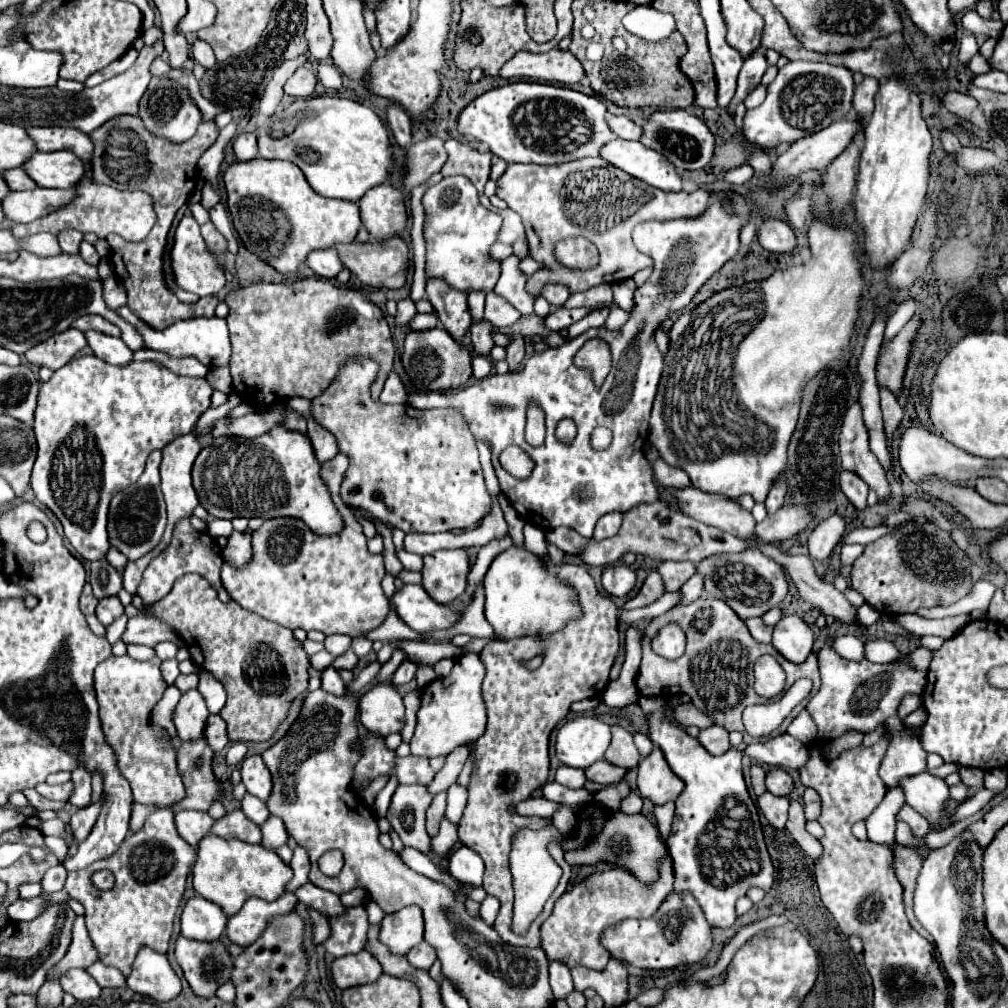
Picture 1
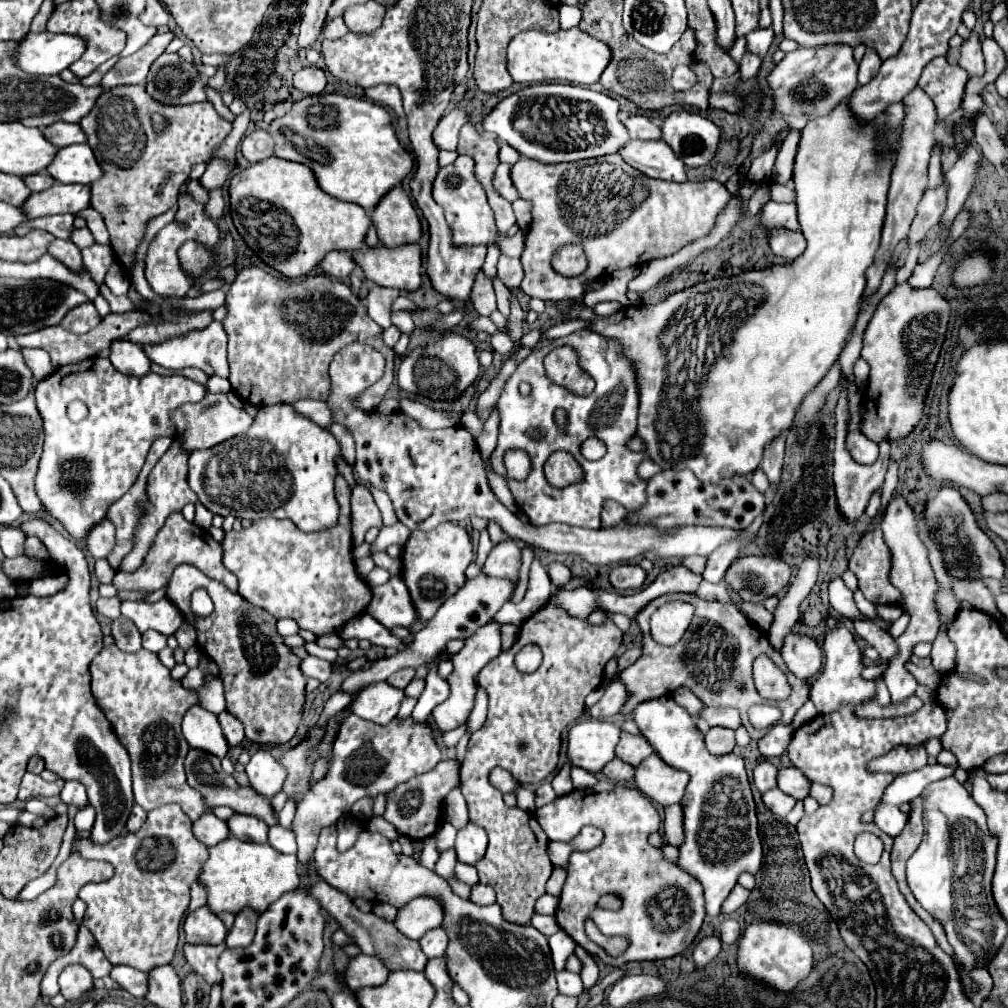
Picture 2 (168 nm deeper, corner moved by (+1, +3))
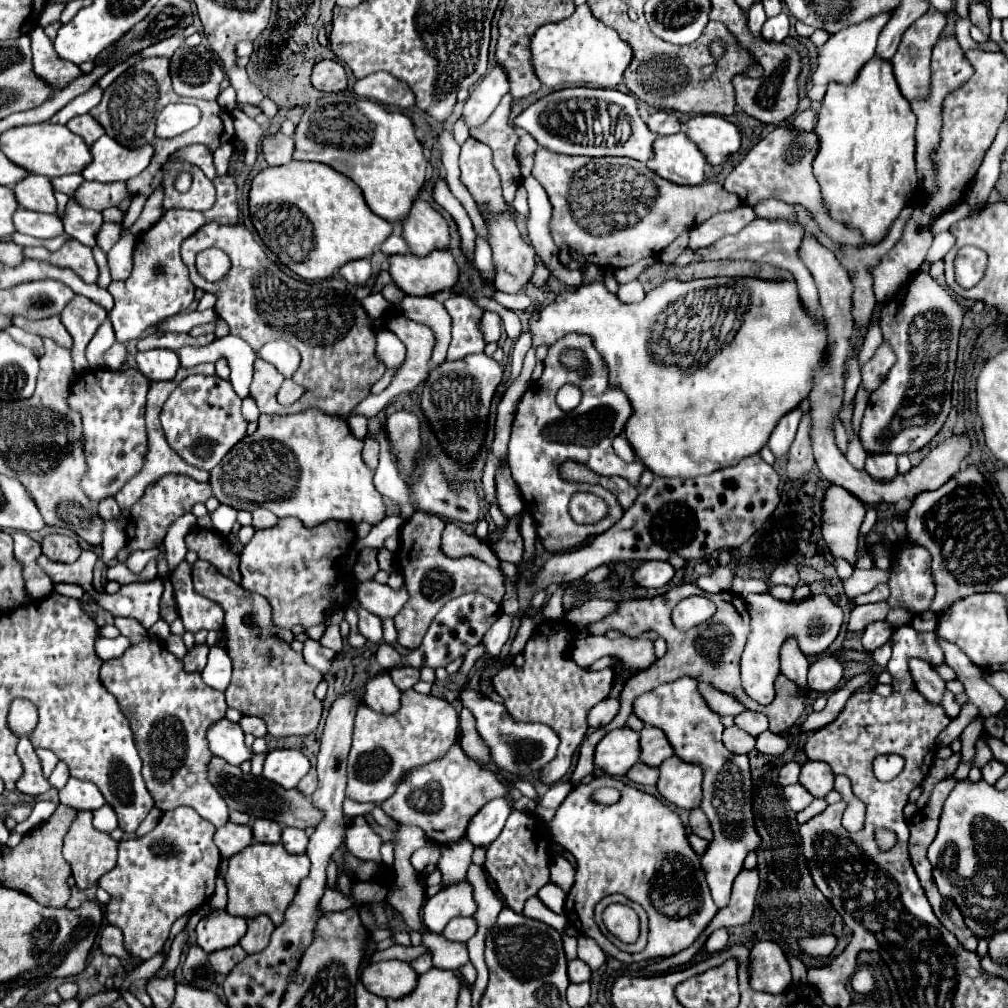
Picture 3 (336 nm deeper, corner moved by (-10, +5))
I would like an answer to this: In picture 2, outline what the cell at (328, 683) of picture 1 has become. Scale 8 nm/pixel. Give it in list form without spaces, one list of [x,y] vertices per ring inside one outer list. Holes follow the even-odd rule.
[[[308,655],[308,657],[302,659],[300,669],[302,669],[302,673],[304,673],[306,677],[314,677],[314,679],[318,679],[318,681],[324,683],[324,681],[328,681],[328,677],[330,677],[330,673],[332,673],[332,663],[324,661],[324,659],[320,659],[320,657]]]

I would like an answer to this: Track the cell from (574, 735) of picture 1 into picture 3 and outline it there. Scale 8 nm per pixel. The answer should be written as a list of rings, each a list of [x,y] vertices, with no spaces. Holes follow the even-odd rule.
[[[621,727],[609,731],[595,747],[595,767],[607,775],[623,777],[639,761],[639,733]]]

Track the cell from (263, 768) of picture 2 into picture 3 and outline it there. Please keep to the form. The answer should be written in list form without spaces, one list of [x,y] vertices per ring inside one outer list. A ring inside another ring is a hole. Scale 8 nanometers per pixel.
[[[275,749],[267,753],[263,777],[283,789],[293,789],[309,771],[309,759],[297,749]]]

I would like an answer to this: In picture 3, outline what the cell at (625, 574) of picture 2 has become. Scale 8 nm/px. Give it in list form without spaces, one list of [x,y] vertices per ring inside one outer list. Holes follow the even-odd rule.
[[[643,561],[633,571],[633,581],[641,587],[663,587],[671,581],[675,569],[667,561]]]

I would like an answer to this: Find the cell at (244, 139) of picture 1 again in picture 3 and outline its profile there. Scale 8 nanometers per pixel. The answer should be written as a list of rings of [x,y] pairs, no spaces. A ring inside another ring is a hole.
[[[277,131],[261,141],[261,153],[269,165],[285,165],[293,159],[293,139]]]

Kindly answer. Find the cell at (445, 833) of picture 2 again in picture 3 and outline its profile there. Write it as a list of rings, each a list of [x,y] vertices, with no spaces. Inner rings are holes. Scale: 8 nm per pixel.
[[[461,839],[461,841],[455,841],[451,845],[441,847],[441,859],[439,859],[437,867],[443,873],[445,885],[453,885],[453,883],[465,879],[467,867],[471,863],[473,849],[475,847],[467,839]]]

